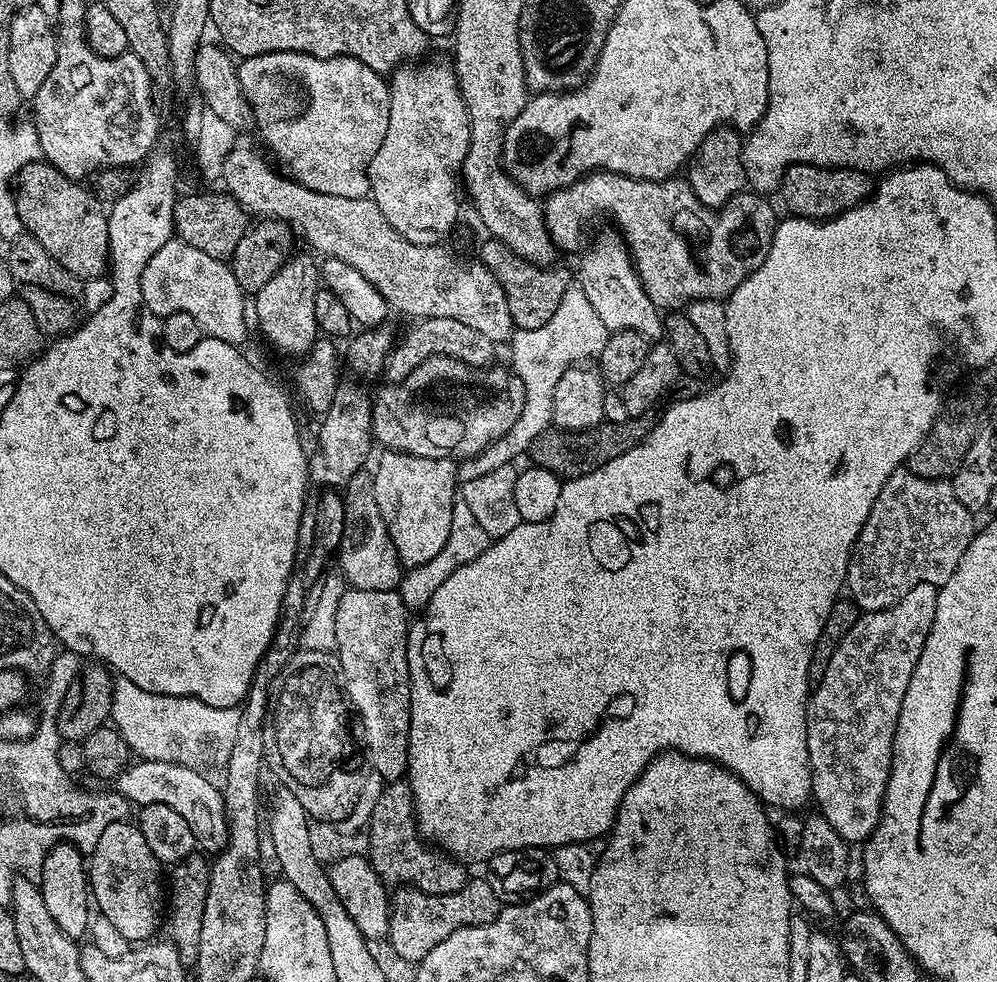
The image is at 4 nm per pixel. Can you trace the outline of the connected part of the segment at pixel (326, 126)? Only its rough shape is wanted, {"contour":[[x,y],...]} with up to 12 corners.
{"contour":[[353,56],[236,73],[293,180],[368,196],[393,93]]}

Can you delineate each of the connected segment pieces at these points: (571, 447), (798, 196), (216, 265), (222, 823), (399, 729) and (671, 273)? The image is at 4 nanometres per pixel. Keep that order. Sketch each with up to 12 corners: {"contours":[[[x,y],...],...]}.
{"contours":[[[648,416],[585,432],[547,430],[533,465],[581,476],[648,436]],[[789,164],[778,197],[805,220],[867,200],[863,168]],[[170,239],[142,270],[155,316],[190,314],[243,345],[250,316],[231,267]],[[140,760],[117,777],[137,807],[177,811],[197,847],[228,843],[221,789],[199,769]],[[349,587],[335,657],[368,764],[408,774],[410,611]],[[596,170],[542,207],[561,253],[609,216],[660,310],[727,301],[778,223],[745,190]]]}

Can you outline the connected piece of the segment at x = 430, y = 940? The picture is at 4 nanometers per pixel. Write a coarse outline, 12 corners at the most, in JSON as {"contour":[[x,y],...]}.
{"contour":[[487,879],[454,894],[401,887],[387,943],[409,966],[442,938],[494,922]]}

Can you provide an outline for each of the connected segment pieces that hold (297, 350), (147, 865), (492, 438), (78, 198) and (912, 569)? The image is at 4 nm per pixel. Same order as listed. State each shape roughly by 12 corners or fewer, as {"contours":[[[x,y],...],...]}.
{"contours":[[[293,254],[255,293],[254,324],[280,352],[318,339],[317,261]],[[132,822],[90,853],[90,896],[130,942],[162,924],[162,865]],[[426,358],[374,396],[389,452],[471,461],[522,414],[507,367]],[[43,159],[14,181],[19,223],[70,274],[109,271],[100,196]],[[890,474],[852,547],[861,613],[945,584],[978,531],[947,479]]]}

